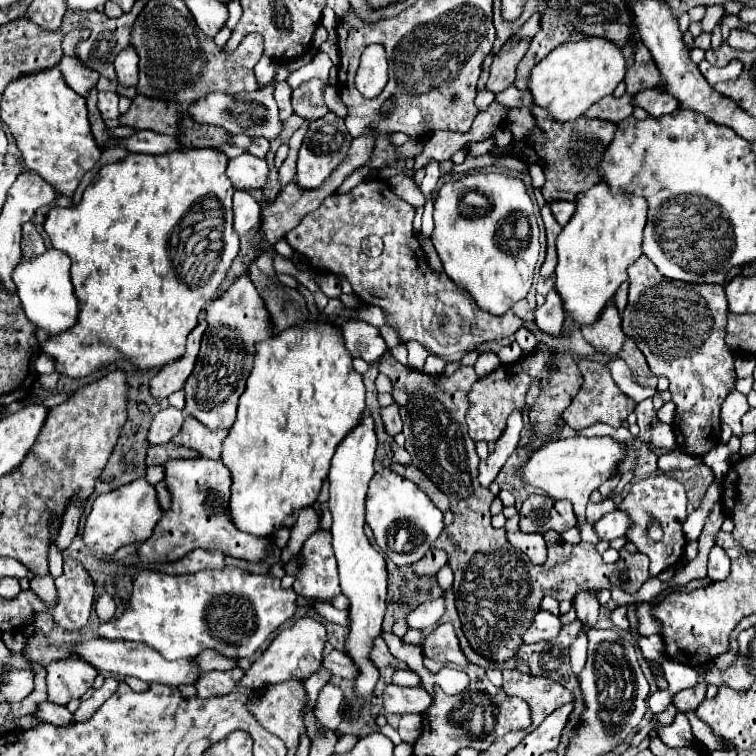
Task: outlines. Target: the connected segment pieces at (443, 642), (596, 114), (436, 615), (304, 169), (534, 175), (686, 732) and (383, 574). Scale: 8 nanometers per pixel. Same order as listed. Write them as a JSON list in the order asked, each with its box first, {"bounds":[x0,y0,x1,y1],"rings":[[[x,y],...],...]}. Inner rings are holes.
[{"bounds":[421,623,467,667],"rings":[[[441,623],[437,625],[421,643],[423,655],[427,659],[439,661],[439,663],[449,663],[455,667],[467,667],[467,659],[463,651],[459,649],[455,631],[451,623]]]},{"bounds":[583,95,633,123],"rings":[[[613,95],[605,97],[603,101],[597,101],[593,107],[589,107],[583,117],[587,119],[605,119],[611,123],[619,123],[621,119],[627,119],[633,113],[633,95],[623,95],[621,99],[615,99]]]},{"bounds":[407,599,445,629],"rings":[[[435,599],[435,601],[427,601],[423,605],[419,605],[417,609],[413,609],[409,615],[407,615],[407,625],[409,629],[431,629],[439,623],[441,615],[445,613],[445,605],[443,605],[443,599]]]},{"bounds":[295,111,353,189],"rings":[[[333,111],[327,113],[327,117],[313,121],[309,125],[303,145],[299,149],[297,175],[295,175],[295,183],[299,185],[299,189],[317,189],[331,175],[331,171],[339,165],[339,161],[343,161],[343,157],[347,155],[347,149],[351,147],[351,141],[353,141],[353,137],[347,133],[345,121],[341,117],[337,117]]]},{"bounds":[528,164,546,188],"rings":[[[528,164],[528,169],[533,187],[542,188],[546,181],[542,167],[539,164]]]},{"bounds":[658,713,694,748],"rings":[[[678,713],[673,723],[658,732],[658,737],[669,747],[681,748],[694,738],[688,718],[684,713]]]},{"bounds":[329,415,387,697],"rings":[[[363,415],[363,421],[353,429],[337,447],[333,459],[331,459],[331,497],[329,497],[329,511],[333,515],[333,549],[339,565],[339,581],[341,591],[345,597],[349,597],[351,607],[351,629],[347,639],[347,653],[349,657],[359,665],[359,675],[355,679],[355,693],[357,697],[367,697],[373,693],[379,669],[371,663],[369,651],[373,645],[373,639],[381,635],[381,623],[385,615],[385,597],[387,597],[387,569],[385,559],[379,555],[371,545],[369,539],[363,533],[365,525],[365,493],[367,485],[375,473],[373,469],[373,457],[377,447],[377,435],[373,431],[373,419],[371,415]]]}]

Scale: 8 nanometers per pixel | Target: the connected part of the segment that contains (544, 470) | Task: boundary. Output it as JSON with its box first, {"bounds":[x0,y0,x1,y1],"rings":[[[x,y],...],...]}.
{"bounds":[523,437,627,527],"rings":[[[573,437],[573,439],[557,439],[543,447],[539,447],[525,465],[523,481],[543,489],[547,495],[555,499],[567,499],[573,503],[577,515],[577,527],[583,521],[583,509],[589,501],[589,495],[605,483],[613,471],[621,465],[627,455],[627,443],[615,441],[613,437]]]}

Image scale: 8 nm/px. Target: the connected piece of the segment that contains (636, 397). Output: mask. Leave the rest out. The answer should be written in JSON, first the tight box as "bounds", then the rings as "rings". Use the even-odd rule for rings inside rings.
{"bounds":[607,357,655,403],"rings":[[[615,357],[611,363],[607,363],[607,367],[611,369],[613,381],[615,381],[615,385],[619,387],[619,391],[621,391],[623,395],[631,397],[633,401],[641,403],[643,399],[647,399],[647,397],[651,397],[651,395],[655,393],[655,389],[651,389],[651,387],[641,387],[641,385],[637,383],[637,379],[633,377],[631,369],[627,367],[627,363],[625,363],[623,359]]]}

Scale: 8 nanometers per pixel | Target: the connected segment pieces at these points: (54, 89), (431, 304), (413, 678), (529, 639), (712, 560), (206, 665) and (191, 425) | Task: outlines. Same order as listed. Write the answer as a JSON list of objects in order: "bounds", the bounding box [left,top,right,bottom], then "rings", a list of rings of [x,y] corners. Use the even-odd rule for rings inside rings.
[{"bounds":[1,67,101,197],"rings":[[[57,67],[19,77],[19,81],[7,85],[1,101],[1,119],[17,139],[23,163],[61,195],[73,197],[81,177],[101,157],[101,149],[91,135],[85,99],[67,89]]]},{"bounds":[287,179,595,363],"rings":[[[367,179],[349,193],[329,195],[315,213],[303,217],[303,221],[287,233],[287,243],[293,251],[301,253],[311,269],[325,269],[333,275],[343,275],[353,287],[353,293],[367,305],[375,305],[385,313],[385,321],[399,335],[401,343],[409,339],[419,341],[429,353],[441,357],[445,363],[455,363],[465,353],[475,351],[481,343],[499,341],[513,335],[521,327],[531,331],[539,343],[545,343],[553,351],[567,351],[575,357],[591,357],[595,349],[587,345],[581,329],[575,325],[563,325],[559,335],[541,331],[535,321],[519,319],[513,311],[503,317],[495,317],[477,307],[475,299],[461,287],[457,287],[443,271],[435,271],[413,233],[415,207],[399,201],[391,187],[381,179]],[[367,235],[379,235],[383,239],[383,253],[369,257],[361,251],[361,241]]]},{"bounds":[393,671,421,687],"rings":[[[395,671],[393,683],[395,685],[403,685],[403,687],[419,687],[421,685],[421,679],[413,671]]]},{"bounds":[523,611,561,645],"rings":[[[539,611],[535,615],[535,621],[533,625],[527,629],[527,633],[523,635],[523,641],[529,645],[529,643],[537,643],[537,641],[553,641],[559,631],[561,631],[561,621],[559,617],[555,617],[553,613],[549,611]]]},{"bounds":[707,545,731,581],"rings":[[[715,545],[715,547],[711,549],[711,553],[709,553],[707,577],[709,577],[711,581],[723,581],[723,579],[727,579],[727,575],[729,575],[729,565],[731,565],[731,561],[729,561],[727,553],[725,553],[721,547]]]},{"bounds":[197,649,237,672],"rings":[[[206,649],[201,654],[197,656],[198,662],[200,663],[201,671],[207,672],[212,670],[224,671],[236,667],[237,660],[227,659],[225,662],[225,657],[219,655],[216,651],[212,649]]]},{"bounds":[171,415,227,459],"rings":[[[185,415],[183,429],[171,439],[175,445],[183,445],[189,449],[195,449],[201,457],[207,459],[219,459],[223,437],[227,435],[227,429],[209,429],[201,421],[197,421],[191,415]]]}]

